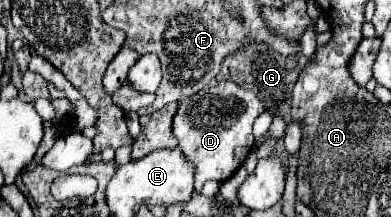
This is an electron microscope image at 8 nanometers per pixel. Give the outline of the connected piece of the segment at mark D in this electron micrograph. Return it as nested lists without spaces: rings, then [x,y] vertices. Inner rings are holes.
[[[220,81],[216,87],[180,101],[174,115],[174,137],[182,155],[194,165],[194,191],[200,191],[206,181],[226,181],[234,175],[254,147],[252,125],[262,113],[262,101],[234,81]]]

